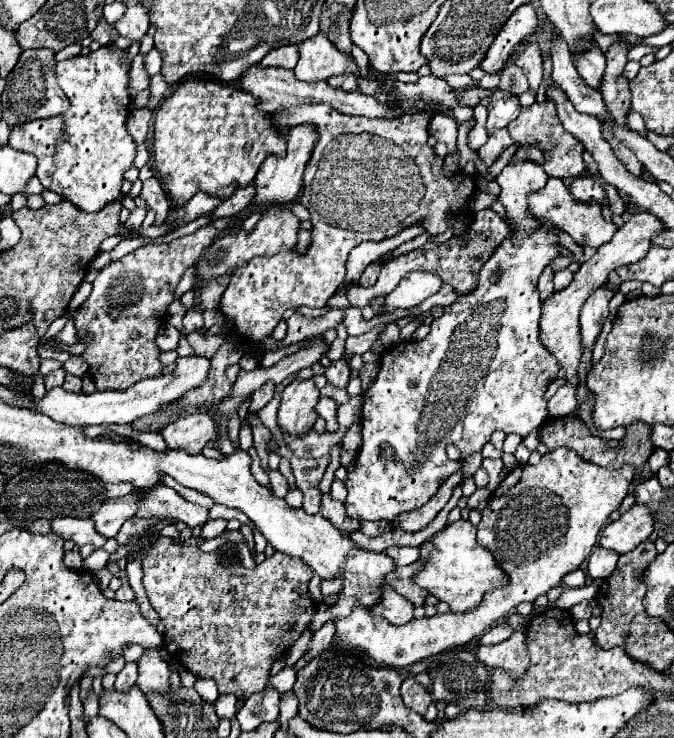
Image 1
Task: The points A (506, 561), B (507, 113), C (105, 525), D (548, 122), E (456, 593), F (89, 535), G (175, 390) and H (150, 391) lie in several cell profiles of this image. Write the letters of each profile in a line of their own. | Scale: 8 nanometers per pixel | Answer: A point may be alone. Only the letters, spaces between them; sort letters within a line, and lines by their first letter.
A
B
C
D
E
F
G H

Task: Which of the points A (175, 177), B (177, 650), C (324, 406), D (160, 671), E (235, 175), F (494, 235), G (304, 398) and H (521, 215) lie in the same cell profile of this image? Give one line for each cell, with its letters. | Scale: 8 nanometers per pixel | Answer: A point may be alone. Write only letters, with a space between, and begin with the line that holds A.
A E
B
C
D
F
G
H

